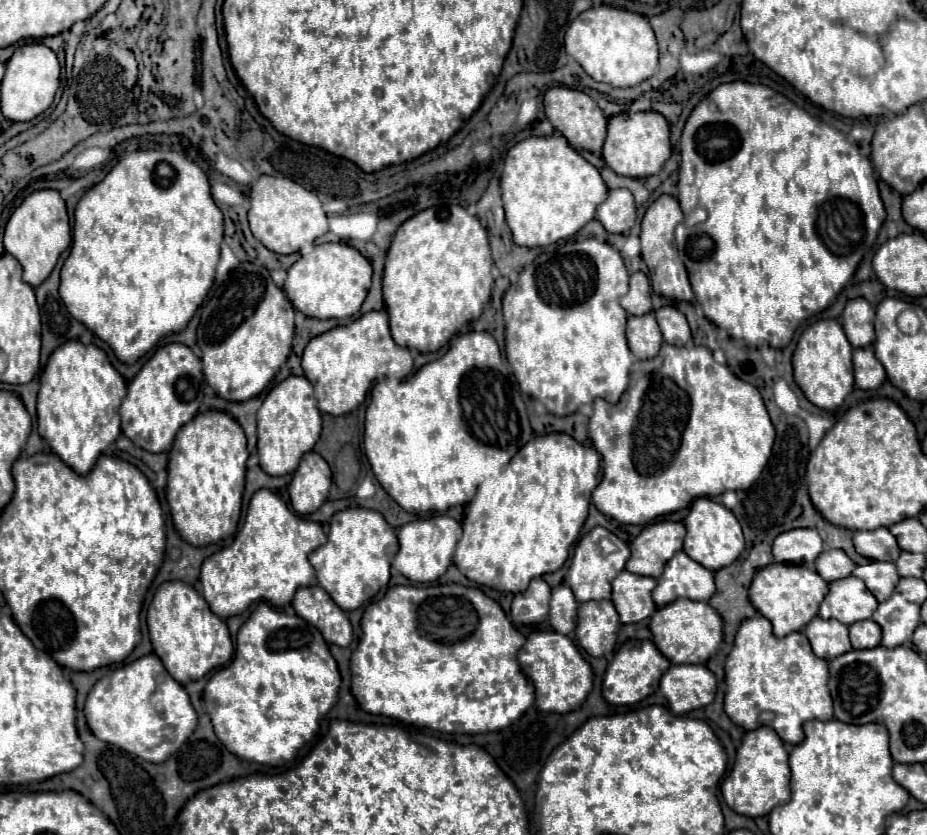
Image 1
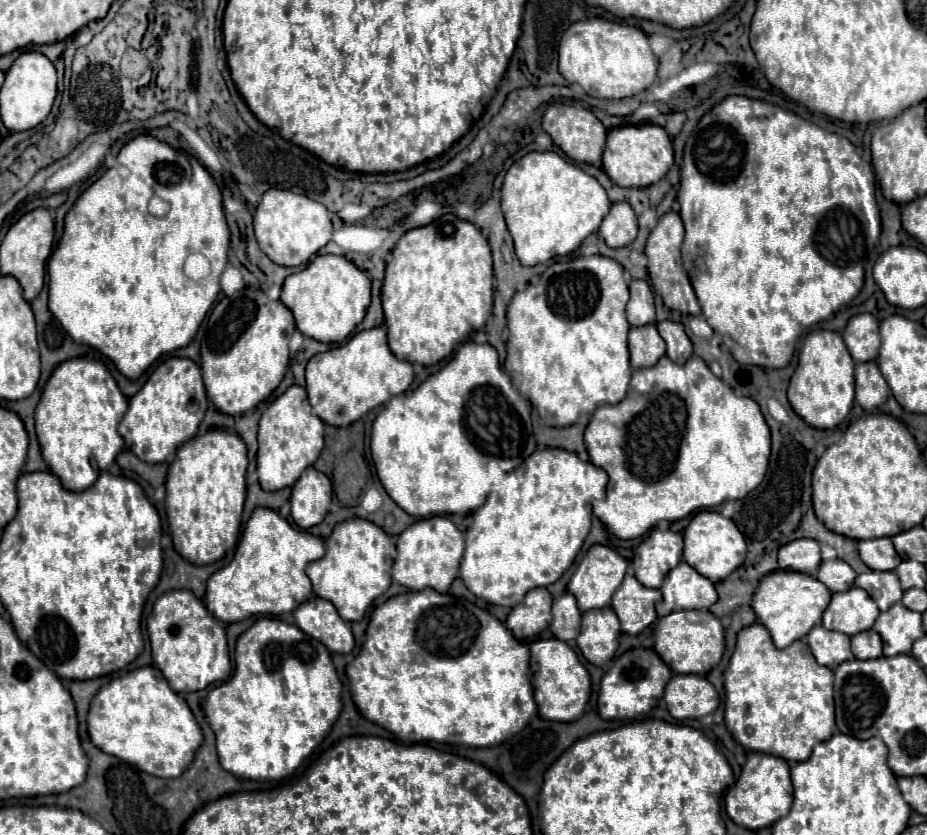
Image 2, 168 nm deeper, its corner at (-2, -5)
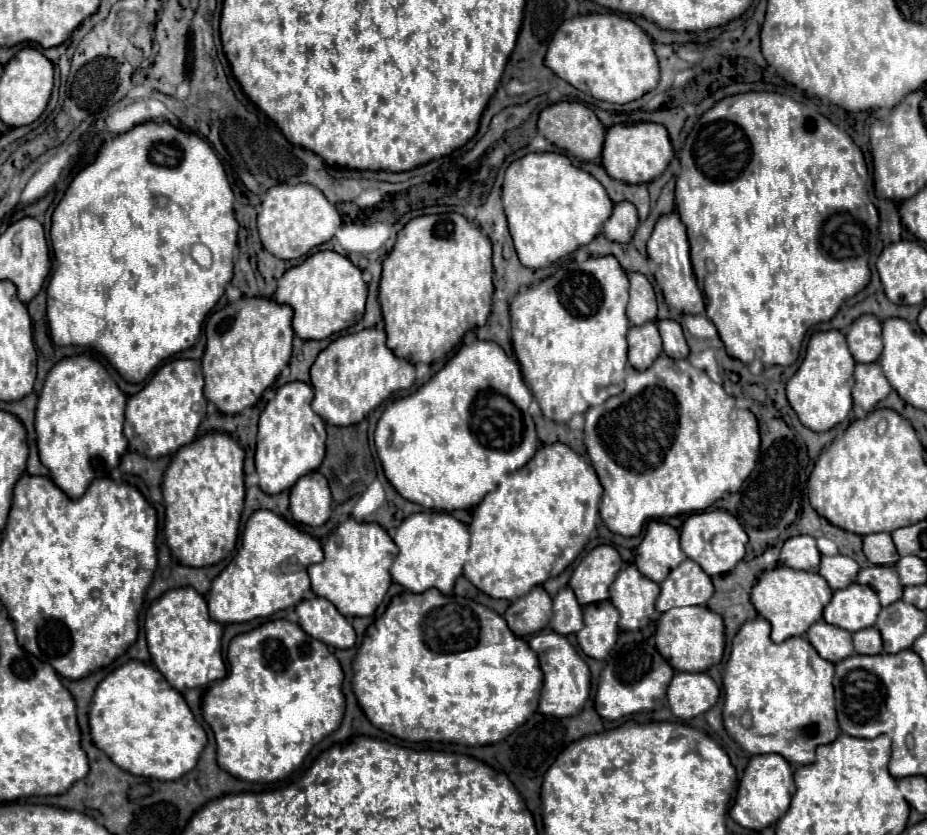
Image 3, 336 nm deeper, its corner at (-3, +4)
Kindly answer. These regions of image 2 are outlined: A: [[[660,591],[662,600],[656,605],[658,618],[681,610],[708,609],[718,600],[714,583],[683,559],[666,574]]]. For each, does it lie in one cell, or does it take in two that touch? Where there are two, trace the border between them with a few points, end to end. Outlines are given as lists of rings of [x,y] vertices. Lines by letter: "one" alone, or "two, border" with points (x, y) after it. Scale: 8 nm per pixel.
A: one

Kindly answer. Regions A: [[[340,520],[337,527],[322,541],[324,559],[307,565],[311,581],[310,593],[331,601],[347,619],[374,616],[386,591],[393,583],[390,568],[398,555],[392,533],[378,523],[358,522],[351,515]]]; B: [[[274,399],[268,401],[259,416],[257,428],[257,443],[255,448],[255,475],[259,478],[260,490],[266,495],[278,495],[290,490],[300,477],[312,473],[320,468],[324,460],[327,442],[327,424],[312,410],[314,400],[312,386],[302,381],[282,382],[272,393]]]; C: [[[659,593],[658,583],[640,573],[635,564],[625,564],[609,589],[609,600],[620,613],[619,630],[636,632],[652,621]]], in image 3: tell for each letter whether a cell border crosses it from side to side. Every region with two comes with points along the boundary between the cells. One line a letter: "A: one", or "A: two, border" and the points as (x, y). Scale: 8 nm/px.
A: one
B: one
C: one

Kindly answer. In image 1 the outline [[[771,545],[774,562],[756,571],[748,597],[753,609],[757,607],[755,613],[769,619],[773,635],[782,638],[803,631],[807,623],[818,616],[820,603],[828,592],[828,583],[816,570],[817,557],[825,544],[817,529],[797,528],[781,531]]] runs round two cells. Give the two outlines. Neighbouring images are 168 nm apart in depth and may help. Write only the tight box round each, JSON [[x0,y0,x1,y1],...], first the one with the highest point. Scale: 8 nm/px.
[[771,528,825,570],[748,562,828,638]]

